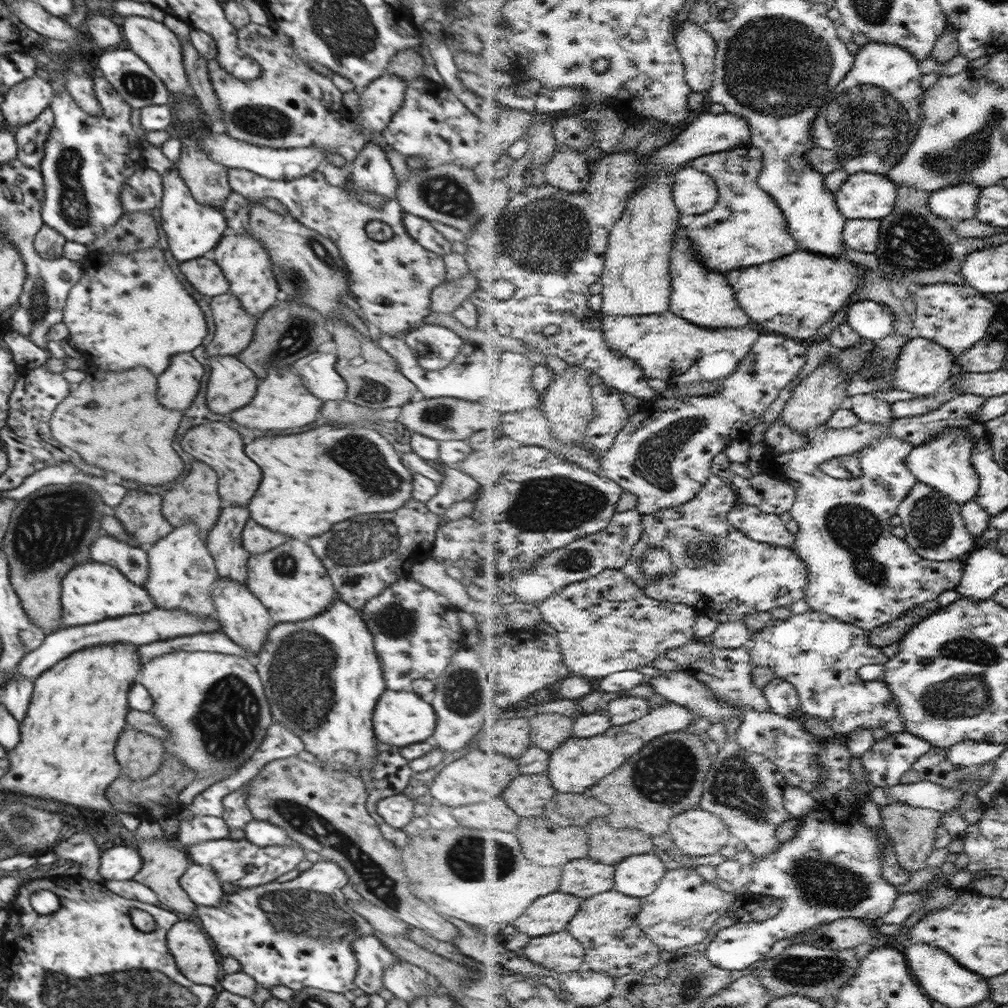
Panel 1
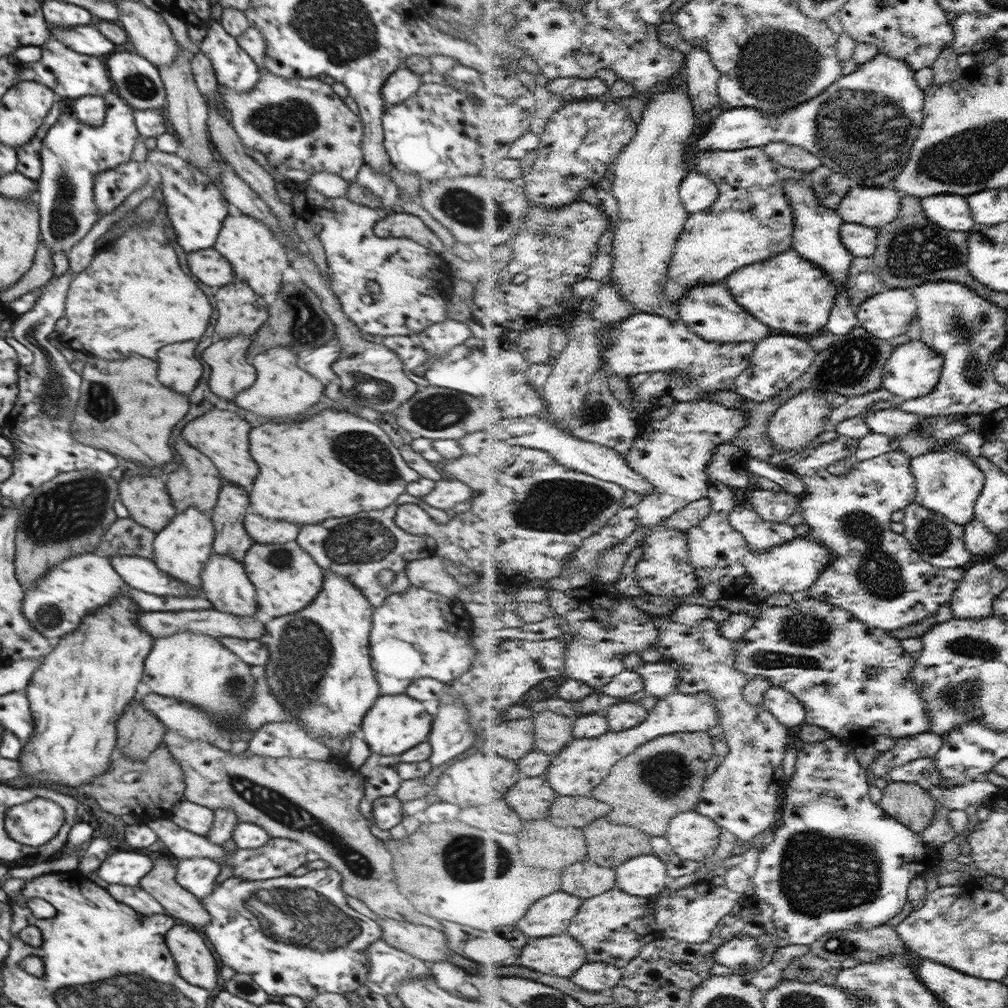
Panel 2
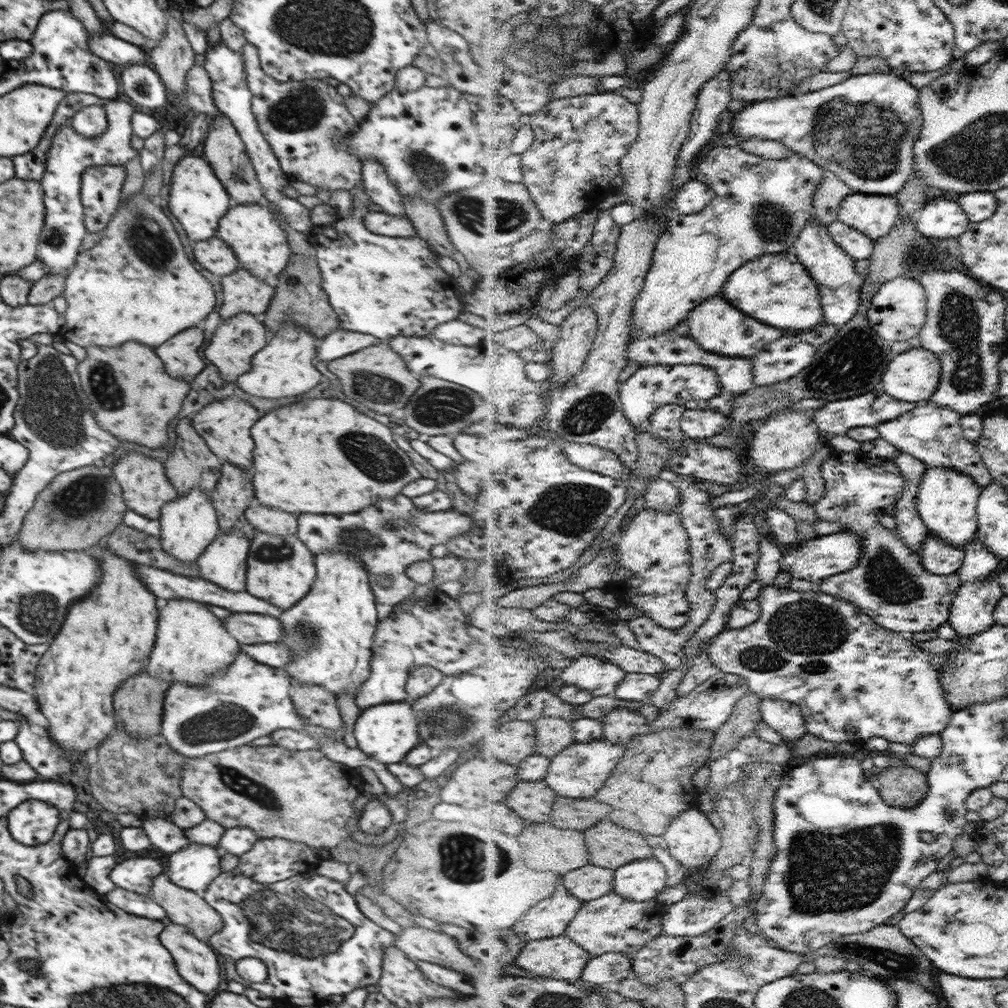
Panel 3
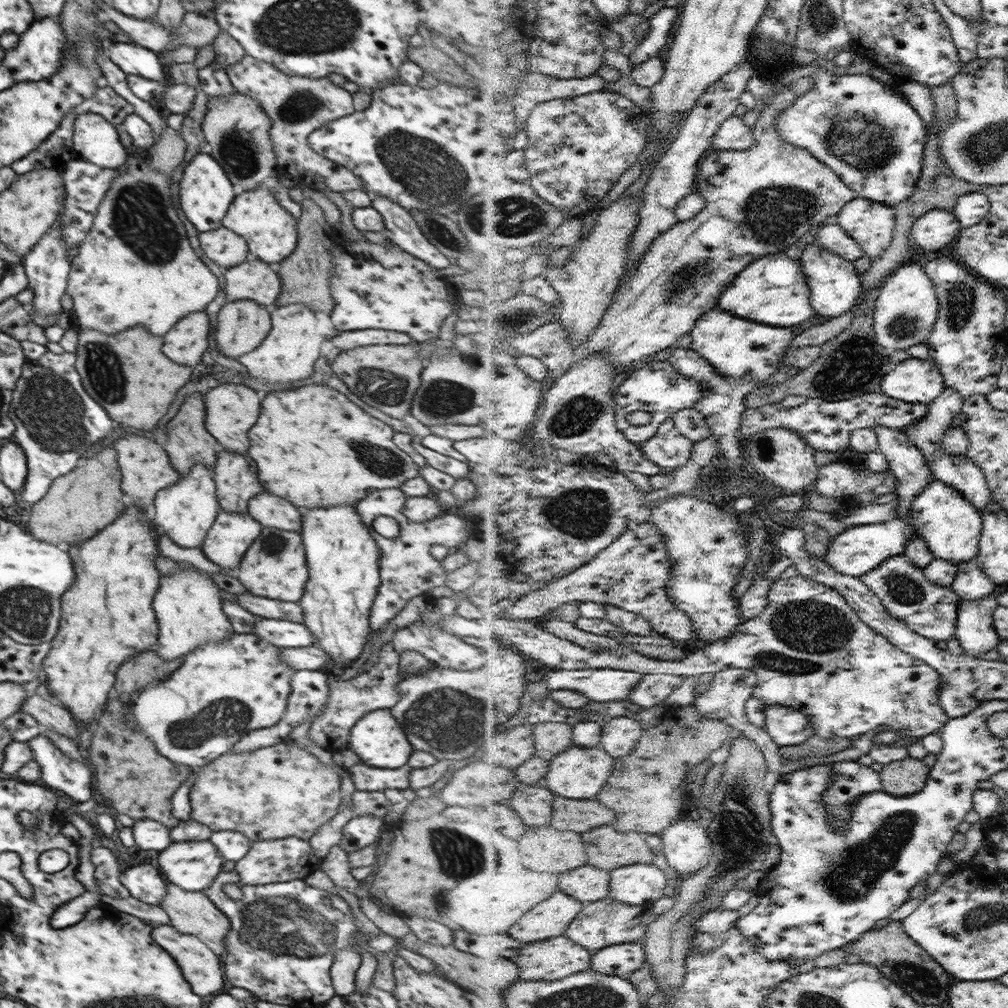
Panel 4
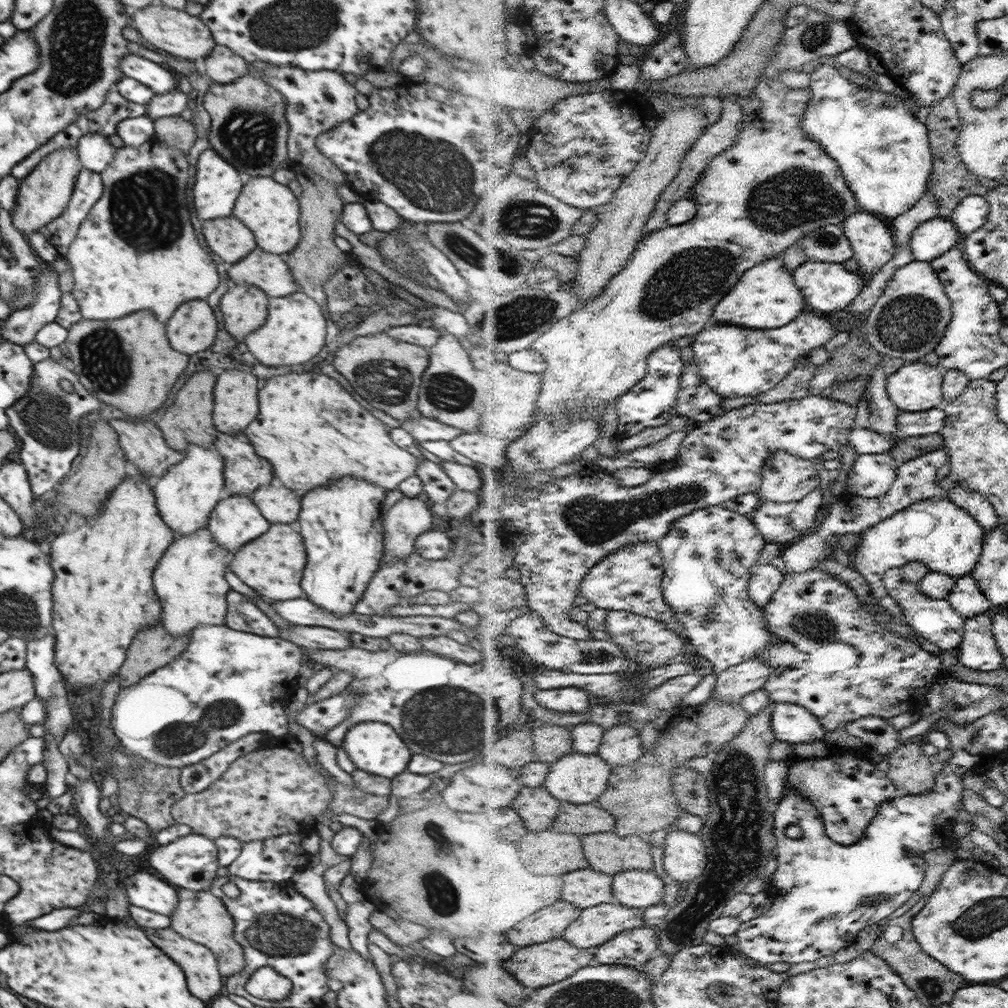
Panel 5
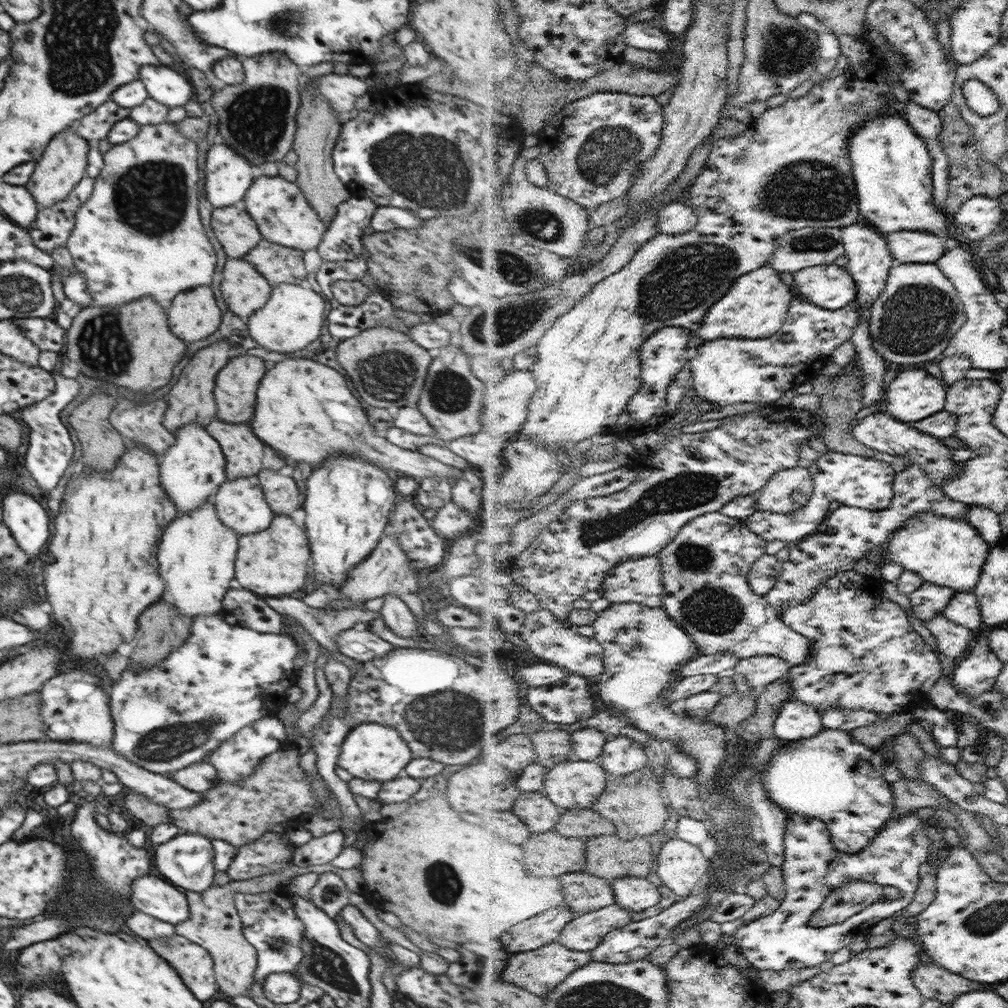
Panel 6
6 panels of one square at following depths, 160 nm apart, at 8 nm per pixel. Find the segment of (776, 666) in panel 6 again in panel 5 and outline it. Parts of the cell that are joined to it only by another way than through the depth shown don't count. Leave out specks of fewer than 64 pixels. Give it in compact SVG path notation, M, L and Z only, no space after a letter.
M763 659L747 660L718 676L712 696L726 703L739 703L749 692L765 688L771 673L771 666Z

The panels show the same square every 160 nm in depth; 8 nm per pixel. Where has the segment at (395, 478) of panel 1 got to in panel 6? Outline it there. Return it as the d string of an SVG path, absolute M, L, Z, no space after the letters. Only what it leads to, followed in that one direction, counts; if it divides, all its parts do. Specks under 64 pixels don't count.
M289 358L289 360L274 362L273 366L260 378L256 391L254 414L248 421L248 425L251 427L251 434L257 440L269 444L273 451L277 450L275 453L281 454L283 458L293 460L295 464L287 462L291 466L307 464L309 468L315 468L327 454L339 452L343 455L363 457L367 462L372 462L382 468L393 478L399 475L417 479L442 476L451 482L453 478L458 478L460 471L463 471L421 455L418 451L407 451L391 445L385 438L373 433L372 426L369 425L365 416L366 414L363 414L363 410L359 408L359 402L351 396L349 388L345 386L345 380L341 374L309 358Z

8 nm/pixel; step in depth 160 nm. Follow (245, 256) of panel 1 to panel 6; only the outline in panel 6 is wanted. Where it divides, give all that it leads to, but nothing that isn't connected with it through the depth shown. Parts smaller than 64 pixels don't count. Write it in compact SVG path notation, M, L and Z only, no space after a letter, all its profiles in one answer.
M261 175L253 179L241 203L244 211L256 222L262 238L284 247L302 252L315 249L326 231L327 224L321 222L317 213L307 204L297 183L287 182L278 175Z

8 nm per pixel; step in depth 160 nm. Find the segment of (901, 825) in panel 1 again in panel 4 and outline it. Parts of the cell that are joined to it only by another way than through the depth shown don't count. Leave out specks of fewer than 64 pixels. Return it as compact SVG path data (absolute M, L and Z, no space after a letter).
M907 757L884 765L880 775L885 792L902 797L921 792L926 787L929 772L923 759Z

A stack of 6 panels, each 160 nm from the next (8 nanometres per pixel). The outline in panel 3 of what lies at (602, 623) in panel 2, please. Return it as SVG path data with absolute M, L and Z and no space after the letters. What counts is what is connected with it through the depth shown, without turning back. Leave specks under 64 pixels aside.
M581 655L574 658L571 666L562 670L564 684L589 691L594 697L613 695L626 677L617 664L597 655Z

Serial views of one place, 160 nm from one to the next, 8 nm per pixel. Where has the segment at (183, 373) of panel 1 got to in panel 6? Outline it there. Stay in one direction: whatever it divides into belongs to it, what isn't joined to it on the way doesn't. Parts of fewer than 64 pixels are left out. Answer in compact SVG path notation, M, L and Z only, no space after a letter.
M208 286L178 292L165 311L169 330L185 344L209 336L221 320L218 304Z

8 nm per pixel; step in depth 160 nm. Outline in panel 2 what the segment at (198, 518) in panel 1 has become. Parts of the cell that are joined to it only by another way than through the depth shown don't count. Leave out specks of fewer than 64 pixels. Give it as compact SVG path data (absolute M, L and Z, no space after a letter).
M177 440L175 442L175 452L179 454L181 462L177 466L177 470L169 472L164 476L164 485L167 494L171 499L171 506L175 512L183 512L187 508L197 508L203 514L210 514L215 506L216 498L221 487L221 478L215 465L201 452L197 452L195 448L191 448L185 440Z

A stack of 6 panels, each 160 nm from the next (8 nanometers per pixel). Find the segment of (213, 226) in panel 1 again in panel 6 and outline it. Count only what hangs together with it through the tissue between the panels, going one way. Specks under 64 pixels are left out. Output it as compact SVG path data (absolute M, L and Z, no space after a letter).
M226 143L213 144L206 152L204 165L205 176L205 198L211 203L212 208L229 207L237 204L244 198L245 191L250 187L252 164L236 153Z

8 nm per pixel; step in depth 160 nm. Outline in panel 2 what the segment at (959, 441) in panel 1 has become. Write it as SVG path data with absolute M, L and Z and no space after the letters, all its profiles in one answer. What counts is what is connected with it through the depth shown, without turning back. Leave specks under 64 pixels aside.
M933 451L912 459L911 468L918 485L916 502L957 525L967 525L974 519L974 504L985 486L985 477L971 458L951 451Z

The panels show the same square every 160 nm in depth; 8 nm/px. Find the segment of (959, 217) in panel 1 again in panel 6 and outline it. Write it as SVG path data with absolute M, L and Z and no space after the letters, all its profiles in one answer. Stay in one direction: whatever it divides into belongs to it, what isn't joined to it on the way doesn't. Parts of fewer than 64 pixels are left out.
M899 231L885 237L898 264L934 263L947 248L947 240L933 232Z

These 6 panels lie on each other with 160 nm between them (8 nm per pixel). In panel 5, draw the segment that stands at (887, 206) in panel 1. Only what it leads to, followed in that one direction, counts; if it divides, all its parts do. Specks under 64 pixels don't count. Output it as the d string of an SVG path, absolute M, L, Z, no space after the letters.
M859 208L841 225L854 248L861 274L874 275L894 258L894 231L891 222L883 217Z

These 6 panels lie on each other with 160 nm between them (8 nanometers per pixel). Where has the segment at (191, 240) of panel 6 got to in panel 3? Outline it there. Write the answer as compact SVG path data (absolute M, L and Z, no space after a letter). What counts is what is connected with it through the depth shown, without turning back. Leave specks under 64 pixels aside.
M141 189L121 201L105 228L100 230L100 236L92 249L78 253L74 265L64 276L61 295L67 308L60 332L62 340L84 349L88 346L118 347L135 340L154 349L181 330L202 326L202 320L215 306L214 290L191 265L171 222L159 207L151 203L148 193Z

